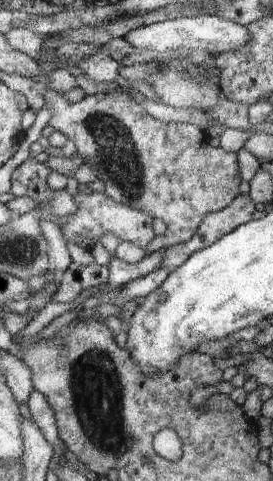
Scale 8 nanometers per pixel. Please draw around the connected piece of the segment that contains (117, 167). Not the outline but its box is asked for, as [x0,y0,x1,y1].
[41,85,241,256]

